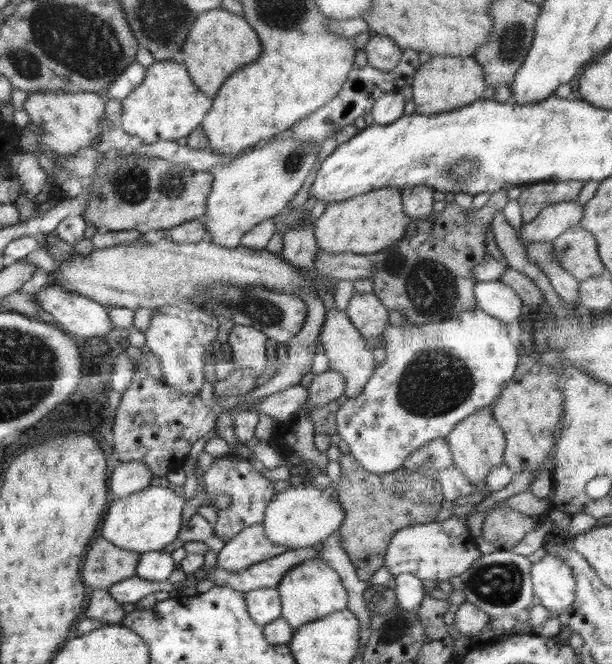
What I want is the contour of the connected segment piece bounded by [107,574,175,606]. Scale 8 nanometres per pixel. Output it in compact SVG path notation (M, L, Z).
M136 576L121 579L119 583L107 588L108 596L114 598L121 606L124 604L136 604L142 598L156 592L166 591L170 593L175 586L168 580L156 582Z

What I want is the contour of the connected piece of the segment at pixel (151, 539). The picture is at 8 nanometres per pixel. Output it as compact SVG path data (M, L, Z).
M153 486L134 494L112 499L104 514L106 522L102 522L102 536L117 547L145 553L160 551L177 539L182 526L182 508L186 499L175 494L170 487Z

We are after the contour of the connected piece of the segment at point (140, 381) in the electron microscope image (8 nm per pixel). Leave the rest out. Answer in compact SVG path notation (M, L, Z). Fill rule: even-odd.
M137 378L129 384L122 393L122 400L115 408L113 443L119 462L139 460L148 465L154 477L166 476L169 472L176 472L184 464L192 445L206 436L217 422L216 415L210 407L205 406L199 396L192 396L182 391L171 390L163 383L151 382L143 378Z

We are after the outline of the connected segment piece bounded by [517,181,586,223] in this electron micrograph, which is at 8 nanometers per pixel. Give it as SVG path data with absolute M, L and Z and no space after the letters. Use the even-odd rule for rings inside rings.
M546 181L522 186L517 199L523 222L534 220L540 211L551 204L577 200L585 182Z

